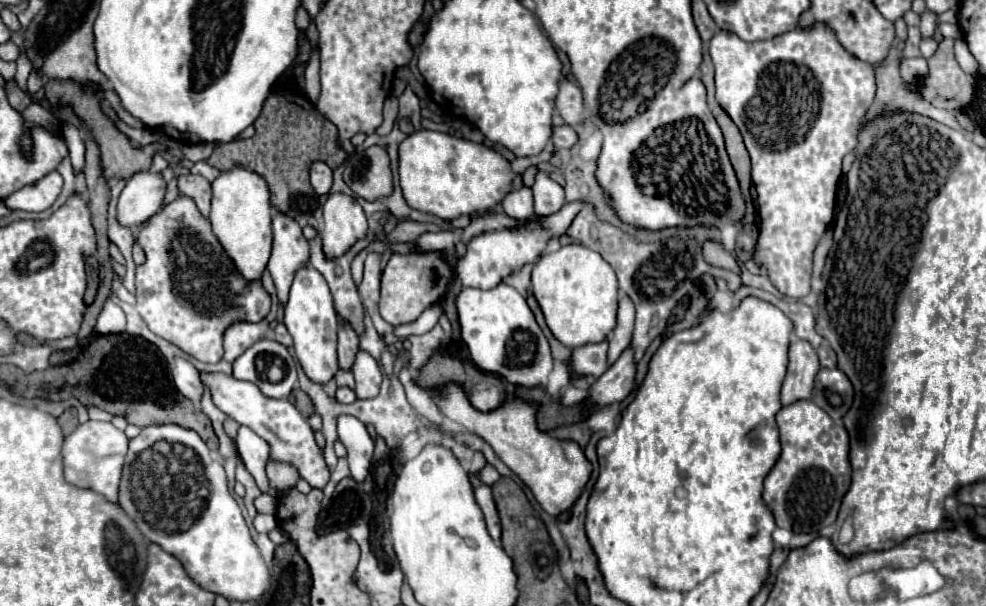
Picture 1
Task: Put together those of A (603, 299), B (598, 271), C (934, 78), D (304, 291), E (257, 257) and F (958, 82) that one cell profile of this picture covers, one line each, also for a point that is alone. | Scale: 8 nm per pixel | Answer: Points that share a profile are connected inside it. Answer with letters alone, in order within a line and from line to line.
A B
C F
D
E

